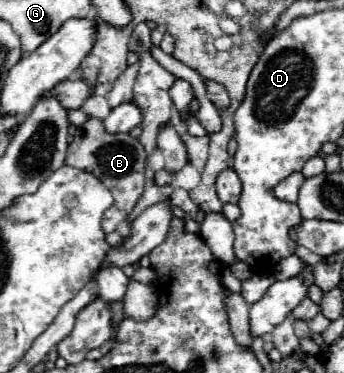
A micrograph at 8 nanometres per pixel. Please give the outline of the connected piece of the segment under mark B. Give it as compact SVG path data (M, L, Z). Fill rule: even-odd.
M89 117L83 125L77 127L75 139L67 149L65 165L93 173L97 179L101 179L109 187L109 191L113 191L115 203L103 213L103 221L101 221L101 229L105 233L119 229L119 225L127 221L129 213L139 201L143 193L143 183L145 183L145 159L147 159L147 153L139 143L139 139L135 139L129 133L107 133L101 119Z

